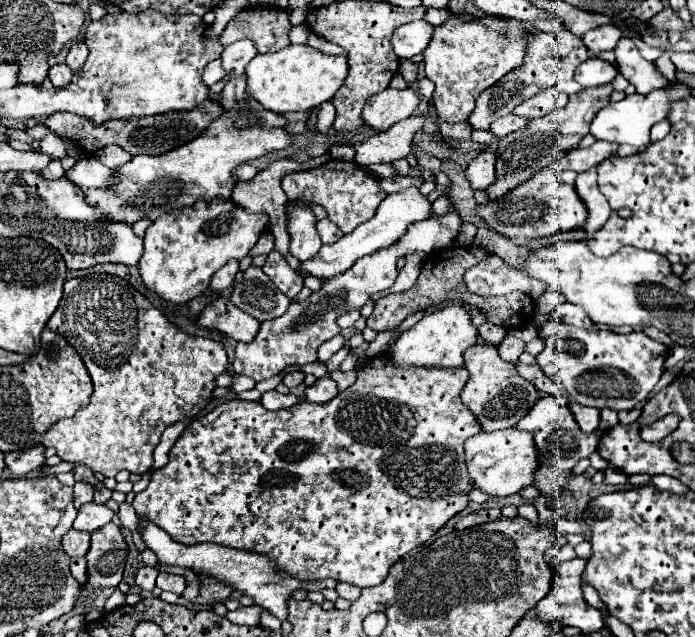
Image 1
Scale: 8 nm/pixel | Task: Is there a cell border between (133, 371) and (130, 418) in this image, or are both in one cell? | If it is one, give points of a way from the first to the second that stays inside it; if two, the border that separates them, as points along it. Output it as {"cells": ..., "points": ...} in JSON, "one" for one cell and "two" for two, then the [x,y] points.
{"cells":"one","points":[[140,404]]}

